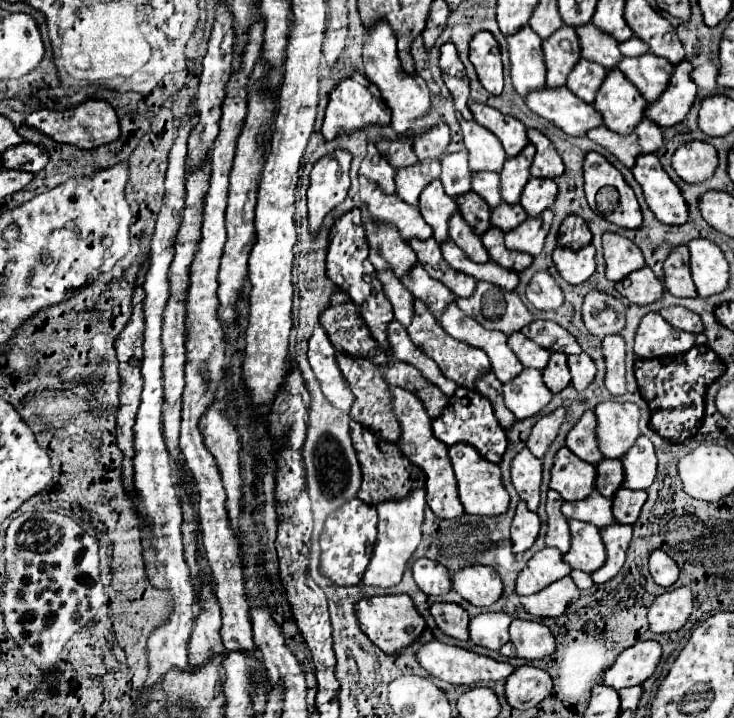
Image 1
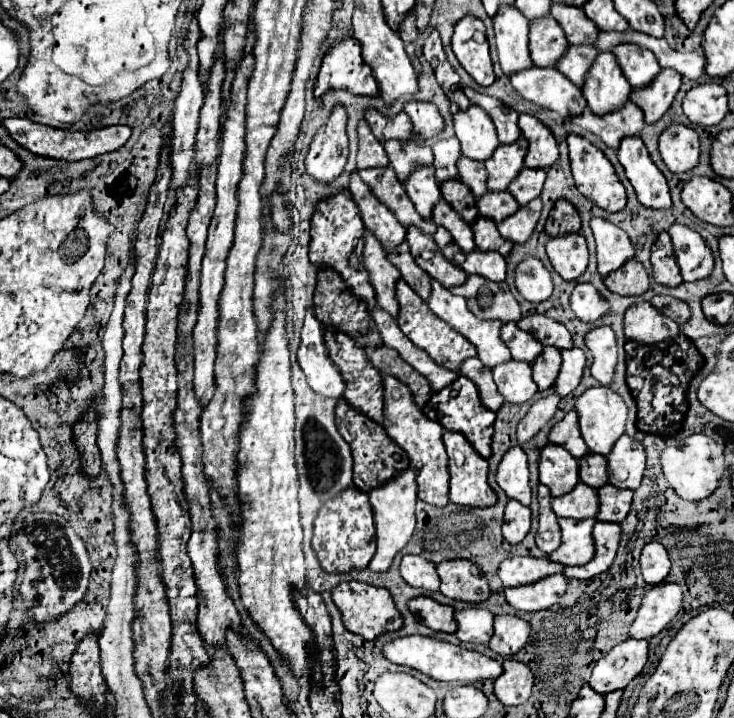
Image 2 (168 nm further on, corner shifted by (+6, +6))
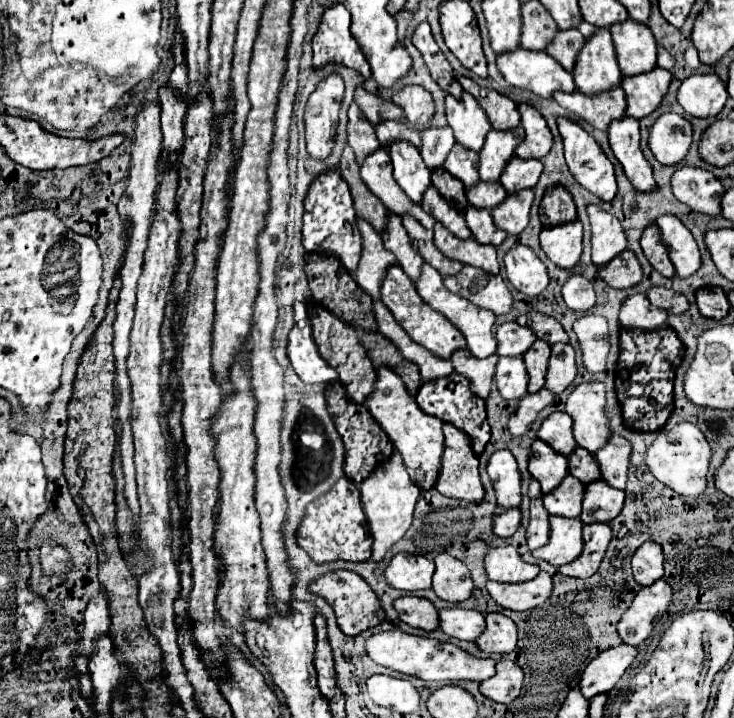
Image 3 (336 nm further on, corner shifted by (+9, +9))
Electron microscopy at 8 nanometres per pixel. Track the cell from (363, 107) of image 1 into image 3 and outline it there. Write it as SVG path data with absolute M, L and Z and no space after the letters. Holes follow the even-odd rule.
M337 2L323 14L323 22L313 38L313 68L321 70L325 64L335 62L345 68L357 70L363 78L371 76L371 68L349 32L349 12L347 8Z

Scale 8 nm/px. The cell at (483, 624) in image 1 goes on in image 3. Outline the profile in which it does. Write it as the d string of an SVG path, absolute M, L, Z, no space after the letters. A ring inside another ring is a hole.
M445 608L439 610L441 630L459 640L477 640L485 628L485 616L477 610Z

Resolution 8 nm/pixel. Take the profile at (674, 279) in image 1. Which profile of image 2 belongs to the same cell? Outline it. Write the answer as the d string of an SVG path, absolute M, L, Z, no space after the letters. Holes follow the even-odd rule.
M662 231L652 247L652 267L654 267L654 281L668 287L678 287L682 283L678 263L672 251L672 239L666 231Z

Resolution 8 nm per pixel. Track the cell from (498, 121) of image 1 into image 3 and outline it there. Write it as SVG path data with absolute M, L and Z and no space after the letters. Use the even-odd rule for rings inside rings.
M459 78L459 82L461 82L463 90L467 90L475 96L475 100L487 112L489 122L495 130L515 130L521 124L517 104L511 98L507 98L491 88L481 88L469 78Z

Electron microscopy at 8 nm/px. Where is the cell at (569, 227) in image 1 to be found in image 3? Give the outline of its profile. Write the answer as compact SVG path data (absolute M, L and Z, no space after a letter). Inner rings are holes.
M555 186L545 192L539 214L541 214L541 222L545 228L577 220L573 198L563 186Z

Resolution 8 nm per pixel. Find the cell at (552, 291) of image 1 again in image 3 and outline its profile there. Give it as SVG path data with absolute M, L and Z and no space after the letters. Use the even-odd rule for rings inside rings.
M517 244L505 254L503 262L505 262L509 282L519 292L527 296L539 296L547 288L549 284L547 268L529 246Z

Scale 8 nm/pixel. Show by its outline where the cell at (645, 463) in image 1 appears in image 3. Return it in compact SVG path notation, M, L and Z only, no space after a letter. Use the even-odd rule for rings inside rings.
M613 434L611 442L607 442L605 448L601 448L595 454L599 466L601 466L601 478L619 490L625 490L627 486L627 470L631 460L631 444L627 438Z

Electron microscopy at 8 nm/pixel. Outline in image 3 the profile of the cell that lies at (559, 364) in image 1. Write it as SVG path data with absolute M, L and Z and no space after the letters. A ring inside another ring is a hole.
M537 340L529 348L529 352L523 356L527 372L529 372L529 392L539 392L545 386L549 356L551 356L551 346L543 340Z

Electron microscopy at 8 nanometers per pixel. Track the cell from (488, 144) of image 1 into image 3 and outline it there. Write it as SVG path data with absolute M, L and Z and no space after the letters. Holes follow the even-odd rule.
M465 92L461 100L447 96L445 106L447 106L447 122L455 132L455 140L473 152L479 152L485 144L487 132L491 130L491 124L483 108L469 92Z

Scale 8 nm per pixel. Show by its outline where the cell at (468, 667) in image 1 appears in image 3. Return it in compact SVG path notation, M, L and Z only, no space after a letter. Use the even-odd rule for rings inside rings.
M391 630L391 632L379 632L367 640L367 654L381 666L417 676L421 680L475 680L483 682L491 676L495 676L495 660L493 658L475 658L469 652L457 648L455 644L423 638L423 636L413 636L405 634L401 630Z

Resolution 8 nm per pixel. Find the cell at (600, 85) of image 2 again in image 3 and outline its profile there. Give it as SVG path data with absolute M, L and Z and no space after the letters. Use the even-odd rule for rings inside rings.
M599 28L591 40L579 52L579 60L573 72L577 90L587 96L597 96L621 86L621 72L613 50L611 34L607 28Z

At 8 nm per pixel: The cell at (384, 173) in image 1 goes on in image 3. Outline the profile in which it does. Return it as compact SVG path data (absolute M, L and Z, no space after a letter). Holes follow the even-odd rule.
M357 104L349 106L349 124L347 124L347 134L349 134L349 146L353 148L357 156L357 164L363 164L369 154L381 148L377 136L375 136L375 126L363 116Z

